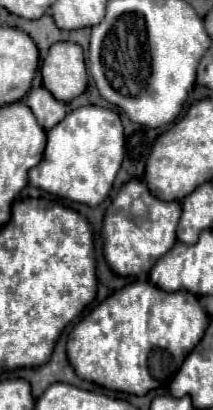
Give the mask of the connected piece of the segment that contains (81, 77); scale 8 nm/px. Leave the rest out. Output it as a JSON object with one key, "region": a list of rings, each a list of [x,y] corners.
{"region":[[[58,42],[42,60],[42,84],[58,102],[70,102],[88,86],[84,52],[78,44]]]}

